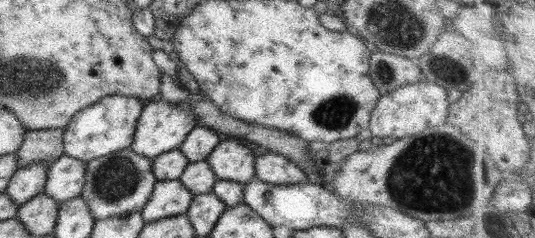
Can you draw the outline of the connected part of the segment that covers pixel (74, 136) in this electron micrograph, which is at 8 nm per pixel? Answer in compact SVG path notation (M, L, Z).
M108 95L82 108L72 116L63 130L64 153L87 163L103 155L129 148L145 103L136 97Z

